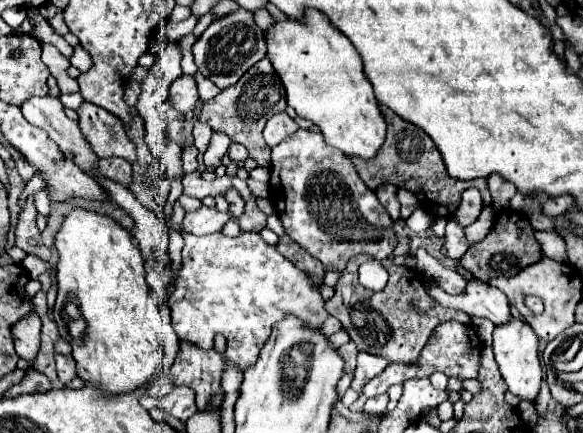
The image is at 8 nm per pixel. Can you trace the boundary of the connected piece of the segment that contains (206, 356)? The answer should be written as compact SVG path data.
M182 341L178 357L170 369L170 377L174 385L194 389L198 409L210 409L220 407L224 397L220 389L222 367L222 357L214 349L204 351L188 341Z

